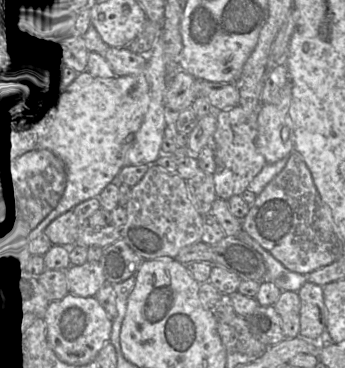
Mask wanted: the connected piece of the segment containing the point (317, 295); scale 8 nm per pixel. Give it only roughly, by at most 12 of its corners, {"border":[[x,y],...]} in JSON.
{"border":[[307,281],[299,335],[317,340],[327,324],[323,286]]}

